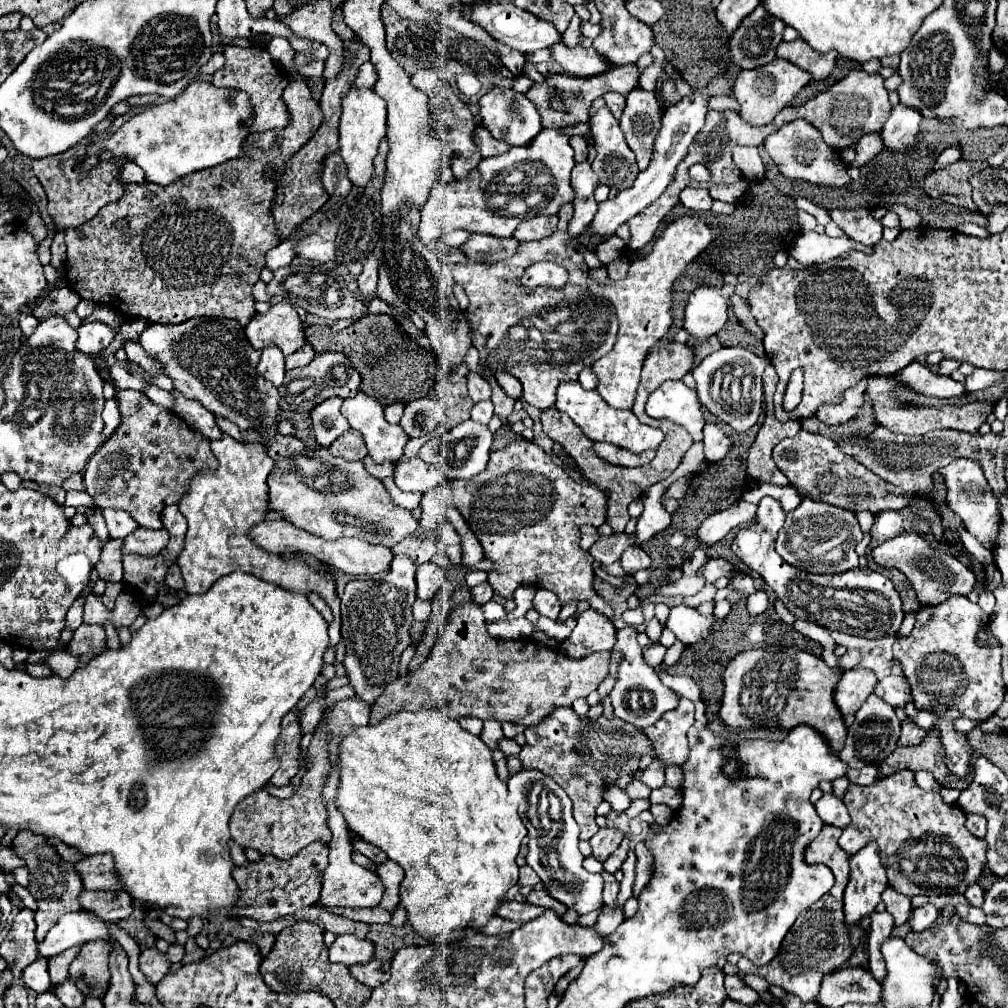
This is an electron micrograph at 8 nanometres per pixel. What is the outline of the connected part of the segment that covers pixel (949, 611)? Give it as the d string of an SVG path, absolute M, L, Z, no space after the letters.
M952 595L940 605L920 607L912 633L894 643L894 659L900 661L904 675L912 685L914 705L930 711L936 711L936 705L940 705L948 715L936 723L936 729L942 733L948 769L958 777L968 775L970 745L966 743L964 733L958 733L952 727L952 721L956 717L970 717L974 721L990 719L1006 693L1002 681L1002 649L978 647L974 643L974 635L984 625L986 613L976 603L964 595Z

